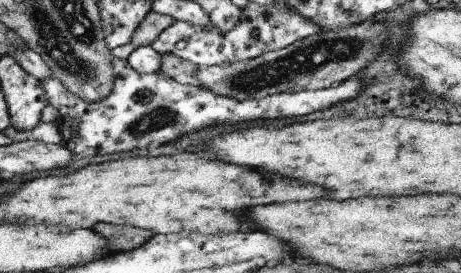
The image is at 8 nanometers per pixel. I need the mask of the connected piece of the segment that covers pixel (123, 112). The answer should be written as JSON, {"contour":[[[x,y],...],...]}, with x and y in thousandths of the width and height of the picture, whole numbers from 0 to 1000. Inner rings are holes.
{"contour":[[[245,209],[249,308],[245,337],[215,374],[191,377],[171,366],[152,330],[137,319],[119,282],[87,293],[93,330],[102,337],[102,366],[124,396],[128,421],[117,447],[132,484],[141,531],[158,568],[223,571],[230,564],[280,557],[317,542],[325,527],[369,527],[393,498],[408,498],[471,454],[518,454],[555,440],[651,429],[677,410],[722,396],[727,381],[744,381],[770,366],[779,337],[787,337],[787,293],[761,282],[748,300],[720,319],[638,341],[605,341],[575,359],[540,359],[510,366],[497,352],[464,344],[449,322],[414,308],[393,308],[375,286],[349,267],[302,271],[278,220]]]}

